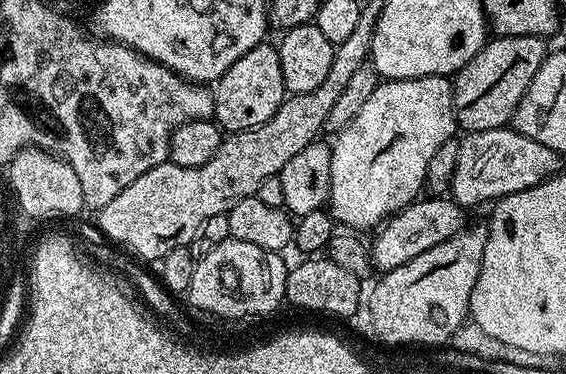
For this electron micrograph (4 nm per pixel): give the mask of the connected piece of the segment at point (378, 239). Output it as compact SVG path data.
M420 197L415 202L410 203L403 211L390 216L374 232L375 244L370 244L369 255L375 258L375 263L380 267L380 272L386 273L405 265L405 261L413 261L425 249L433 249L433 245L441 245L441 241L449 241L458 231L465 226L464 208L460 207L454 199L450 197L431 197L426 199Z

